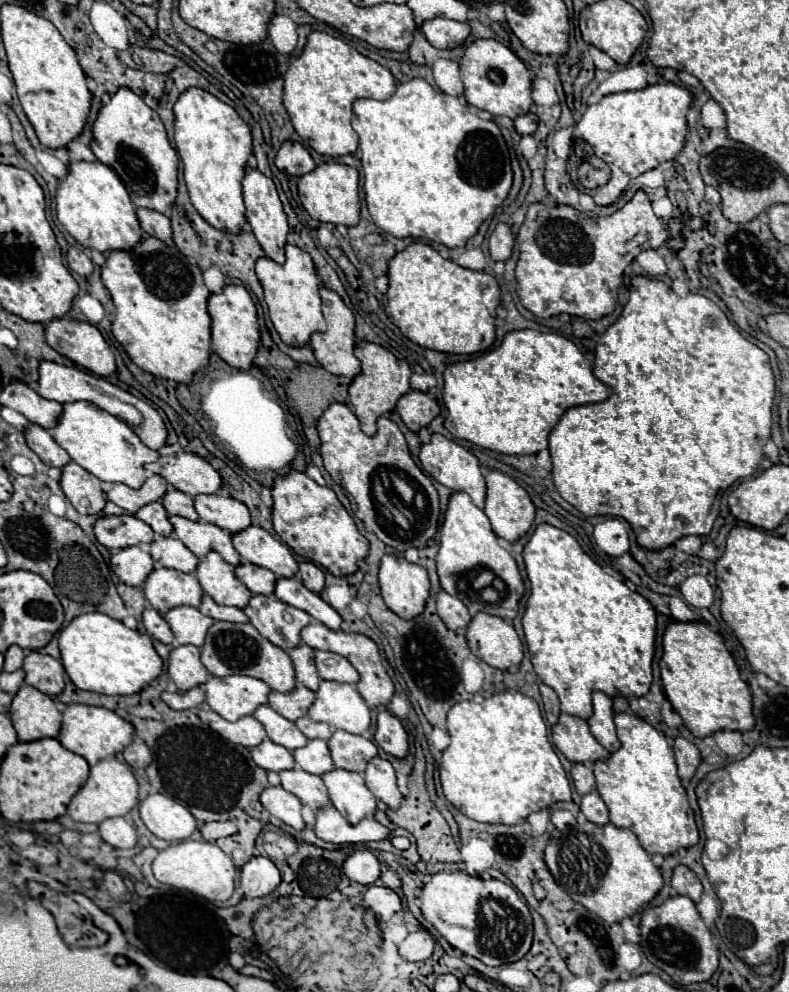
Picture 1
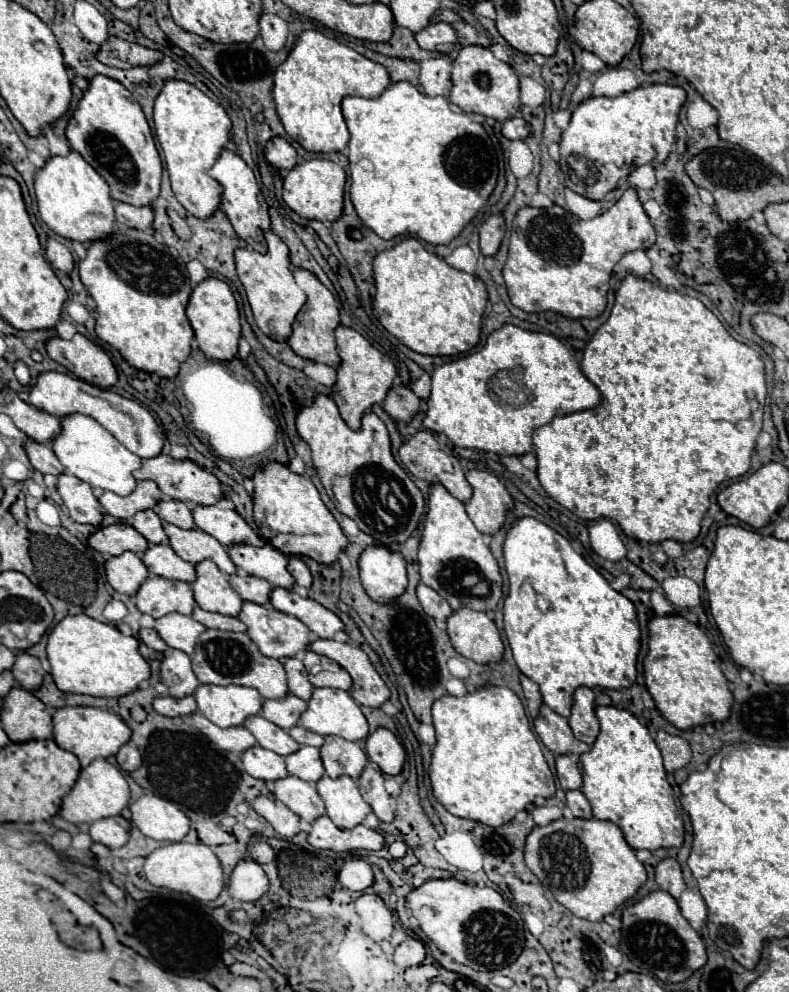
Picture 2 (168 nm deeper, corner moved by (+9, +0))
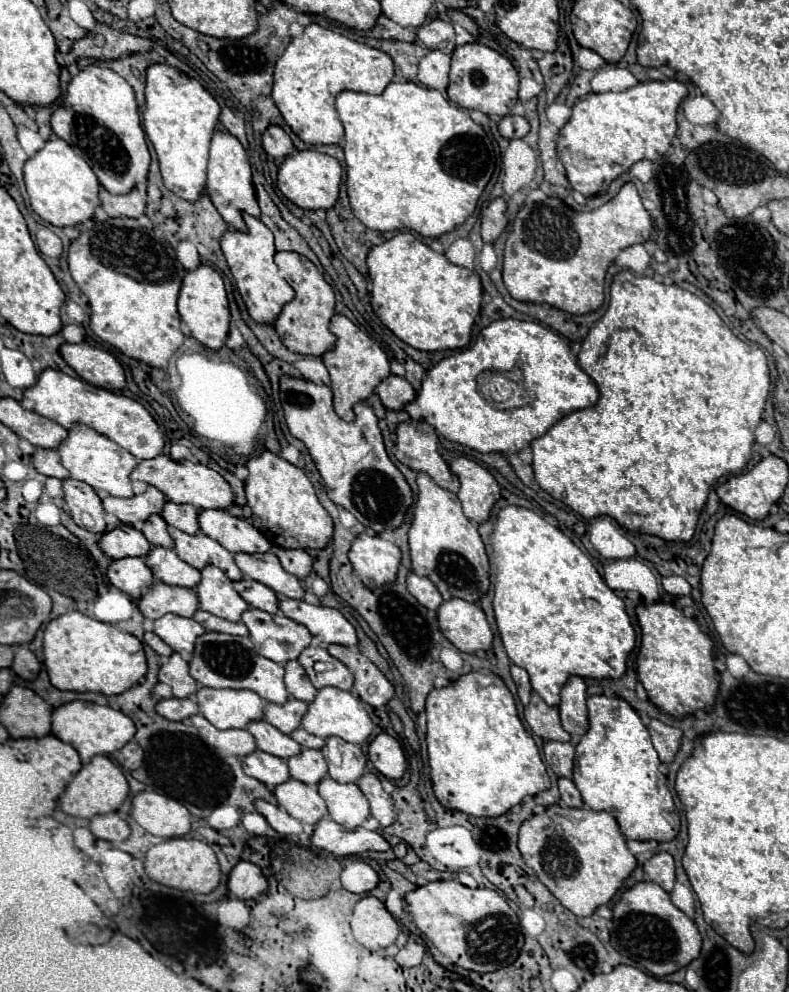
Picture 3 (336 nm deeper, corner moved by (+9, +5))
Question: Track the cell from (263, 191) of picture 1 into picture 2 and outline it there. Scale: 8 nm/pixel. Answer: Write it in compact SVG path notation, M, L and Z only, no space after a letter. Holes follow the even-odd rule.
M223 149L215 165L209 169L209 175L217 179L223 185L223 201L221 201L221 211L229 217L233 229L237 235L255 251L265 253L265 231L271 229L271 219L269 219L269 207L265 203L265 197L257 185L255 173L247 167L247 163L233 153L231 149Z

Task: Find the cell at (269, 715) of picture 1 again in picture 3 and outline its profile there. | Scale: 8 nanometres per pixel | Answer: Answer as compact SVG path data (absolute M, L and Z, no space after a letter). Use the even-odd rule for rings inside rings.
M265 720L251 722L247 730L253 734L257 748L267 754L273 754L277 758L291 758L301 752L301 746L291 736L279 732L275 726L271 726Z

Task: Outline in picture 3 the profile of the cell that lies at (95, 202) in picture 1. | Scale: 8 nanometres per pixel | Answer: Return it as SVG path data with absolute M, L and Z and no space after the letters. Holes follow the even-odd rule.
M53 136L45 146L31 156L23 166L25 190L29 194L31 210L53 226L75 226L93 218L99 202L99 180L91 166L75 154L75 150L61 138Z

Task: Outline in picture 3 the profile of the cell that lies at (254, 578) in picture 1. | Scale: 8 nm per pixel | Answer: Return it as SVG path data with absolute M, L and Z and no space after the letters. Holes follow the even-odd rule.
M243 578L241 582L233 582L233 588L253 608L259 608L259 610L269 612L269 614L275 614L279 610L277 594L271 588L263 586L261 582L255 582L253 578Z

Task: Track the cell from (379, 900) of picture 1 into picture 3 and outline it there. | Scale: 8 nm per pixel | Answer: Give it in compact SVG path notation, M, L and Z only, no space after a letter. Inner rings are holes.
M363 896L351 920L353 936L369 950L385 950L397 940L399 924L375 896Z

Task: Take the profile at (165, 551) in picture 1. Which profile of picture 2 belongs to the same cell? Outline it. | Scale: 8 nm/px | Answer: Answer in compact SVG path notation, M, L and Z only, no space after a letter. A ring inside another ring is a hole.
M157 543L151 545L145 553L141 553L141 561L147 565L149 573L165 577L165 579L177 579L177 581L195 581L195 567L187 561L183 561L169 543Z

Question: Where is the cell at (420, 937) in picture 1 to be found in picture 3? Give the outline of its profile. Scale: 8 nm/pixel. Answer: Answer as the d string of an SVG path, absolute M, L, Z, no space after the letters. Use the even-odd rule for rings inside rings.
M411 940L411 942L407 942L407 944L399 950L399 954L395 956L395 960L397 960L399 966L411 968L411 966L421 964L423 956L425 956L425 948L423 948L419 942L413 942L413 940Z

